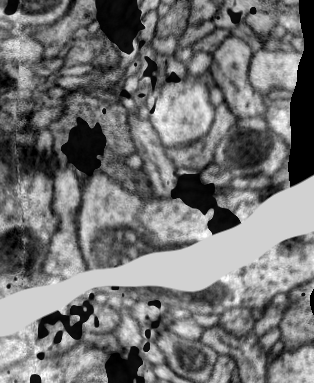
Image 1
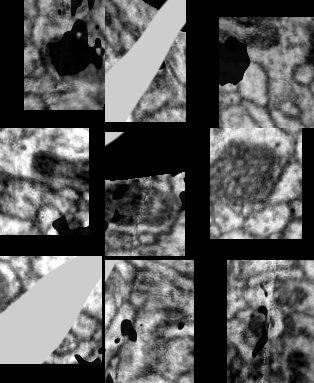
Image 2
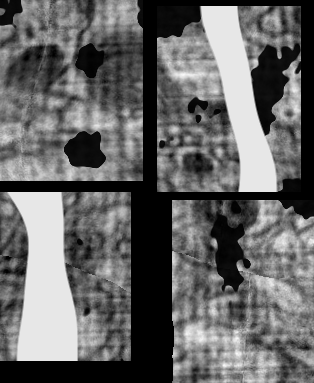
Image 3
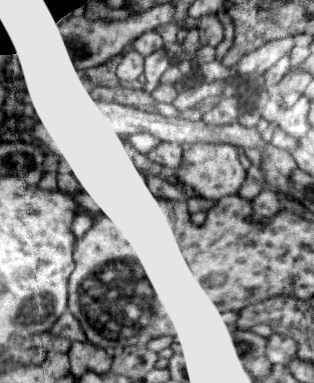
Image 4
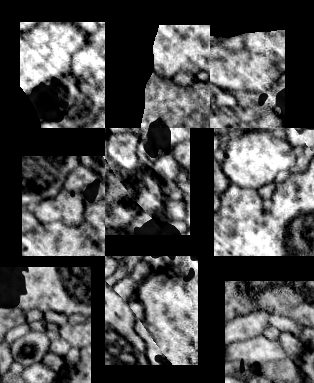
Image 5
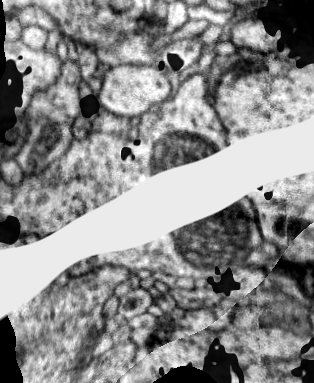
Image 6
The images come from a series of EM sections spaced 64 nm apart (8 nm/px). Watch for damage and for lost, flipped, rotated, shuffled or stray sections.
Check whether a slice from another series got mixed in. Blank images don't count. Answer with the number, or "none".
none

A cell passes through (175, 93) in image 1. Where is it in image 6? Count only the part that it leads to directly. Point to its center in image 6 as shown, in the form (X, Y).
(129, 91)

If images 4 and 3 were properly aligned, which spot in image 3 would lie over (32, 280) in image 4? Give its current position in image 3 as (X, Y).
(42, 33)

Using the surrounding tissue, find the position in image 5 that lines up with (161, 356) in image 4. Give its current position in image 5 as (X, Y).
(55, 331)

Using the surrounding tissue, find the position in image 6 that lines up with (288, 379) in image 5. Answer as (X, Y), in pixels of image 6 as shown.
(45, 19)

